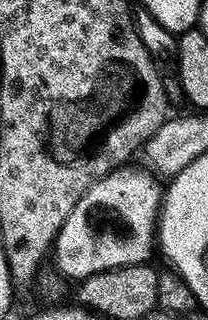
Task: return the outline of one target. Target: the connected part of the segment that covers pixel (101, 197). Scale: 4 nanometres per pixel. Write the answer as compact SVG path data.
M121 166L103 176L70 210L70 218L56 235L54 253L60 268L76 282L106 270L147 264L158 248L162 184L153 173L137 166Z

